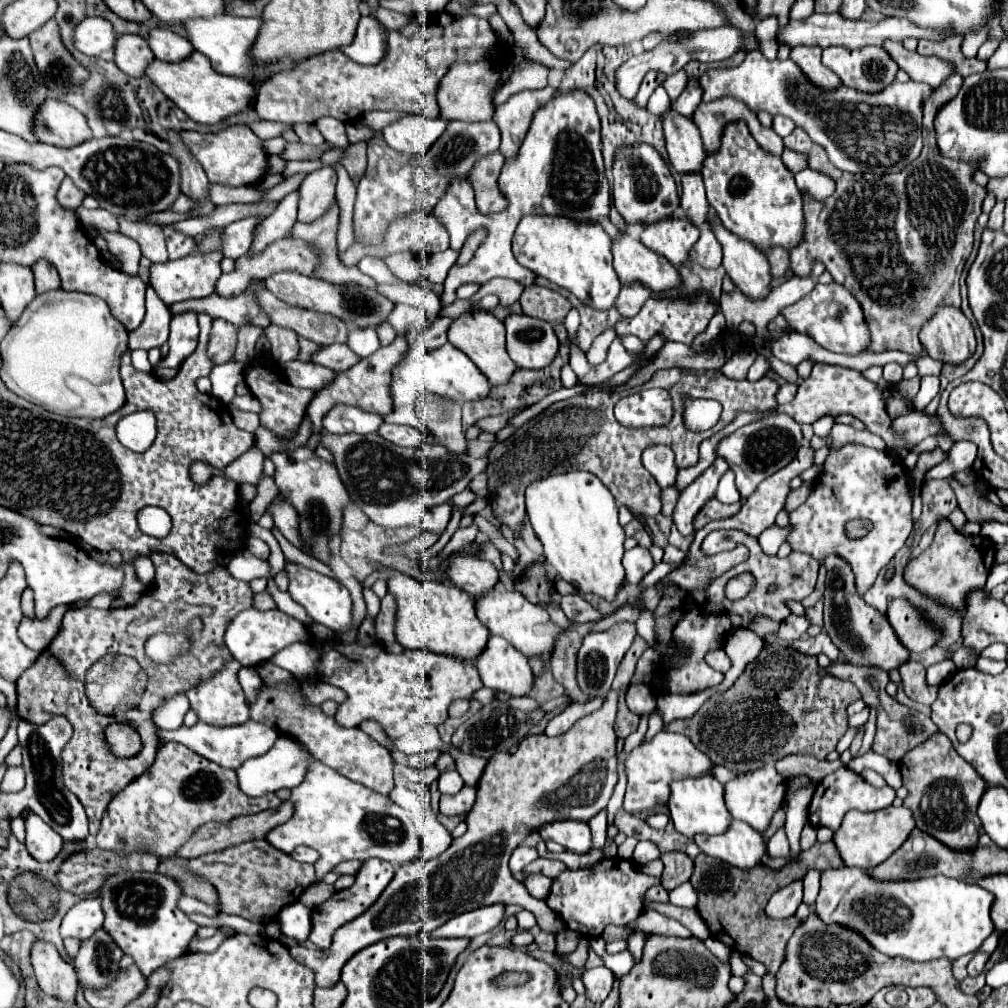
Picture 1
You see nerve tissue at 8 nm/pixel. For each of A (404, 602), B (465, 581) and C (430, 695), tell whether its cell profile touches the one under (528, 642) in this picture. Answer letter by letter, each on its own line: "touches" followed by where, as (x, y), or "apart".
A: touches (480, 619)
B: touches (487, 590)
C: apart

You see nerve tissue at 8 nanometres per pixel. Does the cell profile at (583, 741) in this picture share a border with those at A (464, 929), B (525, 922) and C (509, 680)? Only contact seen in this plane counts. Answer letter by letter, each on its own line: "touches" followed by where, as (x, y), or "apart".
A: touches (459, 914)
B: touches (531, 913)
C: apart

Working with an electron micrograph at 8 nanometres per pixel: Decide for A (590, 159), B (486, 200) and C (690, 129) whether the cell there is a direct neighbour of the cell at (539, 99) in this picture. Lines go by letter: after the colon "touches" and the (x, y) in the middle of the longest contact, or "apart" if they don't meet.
A: touches (529, 128)
B: touches (502, 154)
C: apart

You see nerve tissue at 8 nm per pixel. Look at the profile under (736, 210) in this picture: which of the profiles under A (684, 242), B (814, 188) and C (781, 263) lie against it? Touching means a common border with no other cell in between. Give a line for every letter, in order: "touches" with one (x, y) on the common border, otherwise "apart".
A: apart
B: touches (797, 185)
C: touches (778, 247)

